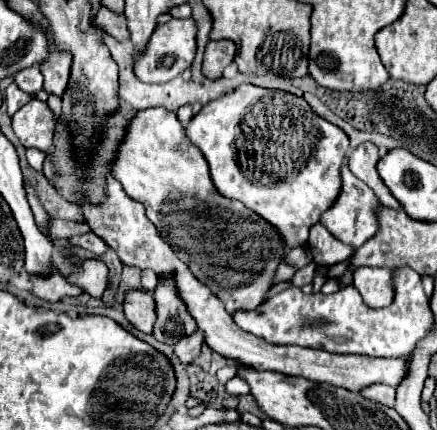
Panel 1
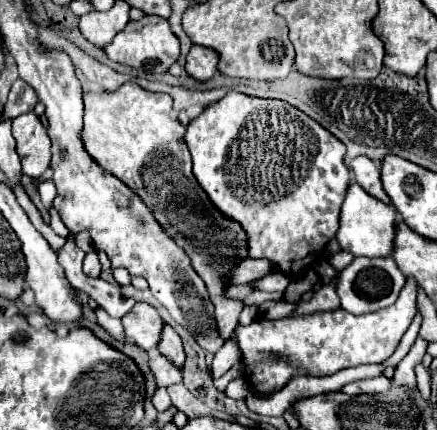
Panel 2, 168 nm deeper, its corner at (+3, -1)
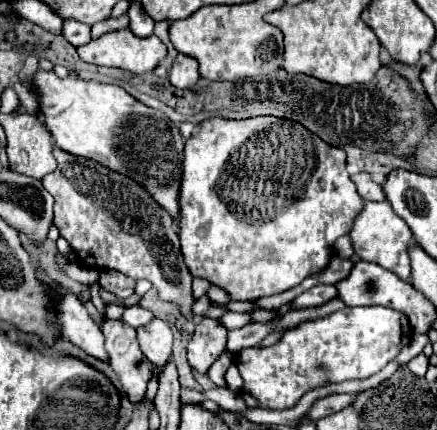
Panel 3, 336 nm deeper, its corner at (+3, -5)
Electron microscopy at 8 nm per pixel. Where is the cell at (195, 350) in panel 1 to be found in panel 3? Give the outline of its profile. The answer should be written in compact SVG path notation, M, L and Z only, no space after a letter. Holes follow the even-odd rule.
M102 321L102 333L106 337L106 351L112 369L120 377L120 387L130 401L144 397L148 381L154 377L154 363L148 363L136 341L136 331L124 321Z

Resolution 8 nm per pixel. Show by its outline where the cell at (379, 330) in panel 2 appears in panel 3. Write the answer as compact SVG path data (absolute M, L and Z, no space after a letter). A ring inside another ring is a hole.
M356 307L356 309L340 309L324 319L300 323L280 337L278 343L270 347L248 347L236 355L236 367L244 379L244 387L240 397L248 407L264 407L264 409L288 409L310 389L342 383L348 379L364 379L378 371L382 371L390 361L394 361L402 347L410 343L410 329L402 329L404 315L392 311L388 307Z

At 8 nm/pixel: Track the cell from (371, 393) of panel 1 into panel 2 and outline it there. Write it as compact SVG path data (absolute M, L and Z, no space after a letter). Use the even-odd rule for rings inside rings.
M380 375L374 379L360 379L360 381L348 383L340 391L346 395L362 395L362 393L382 393L382 391L388 391L388 387L390 387L390 379Z

